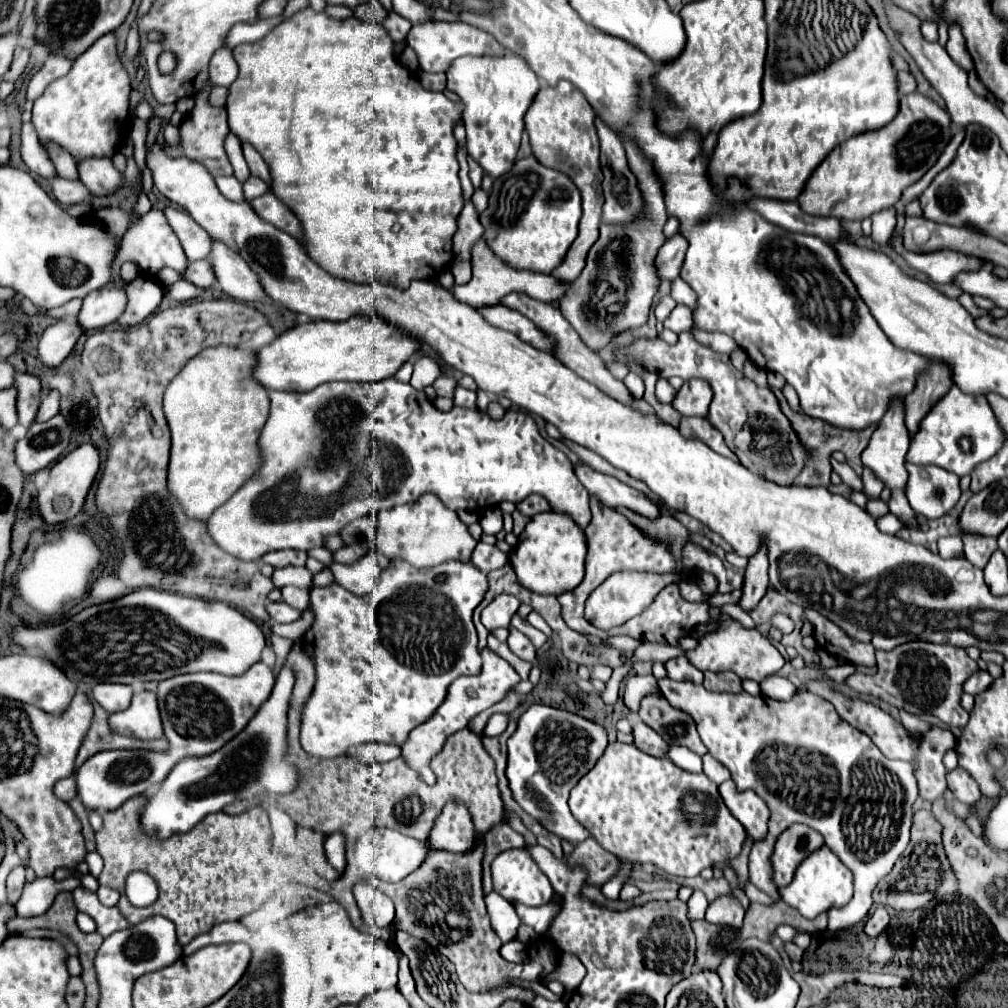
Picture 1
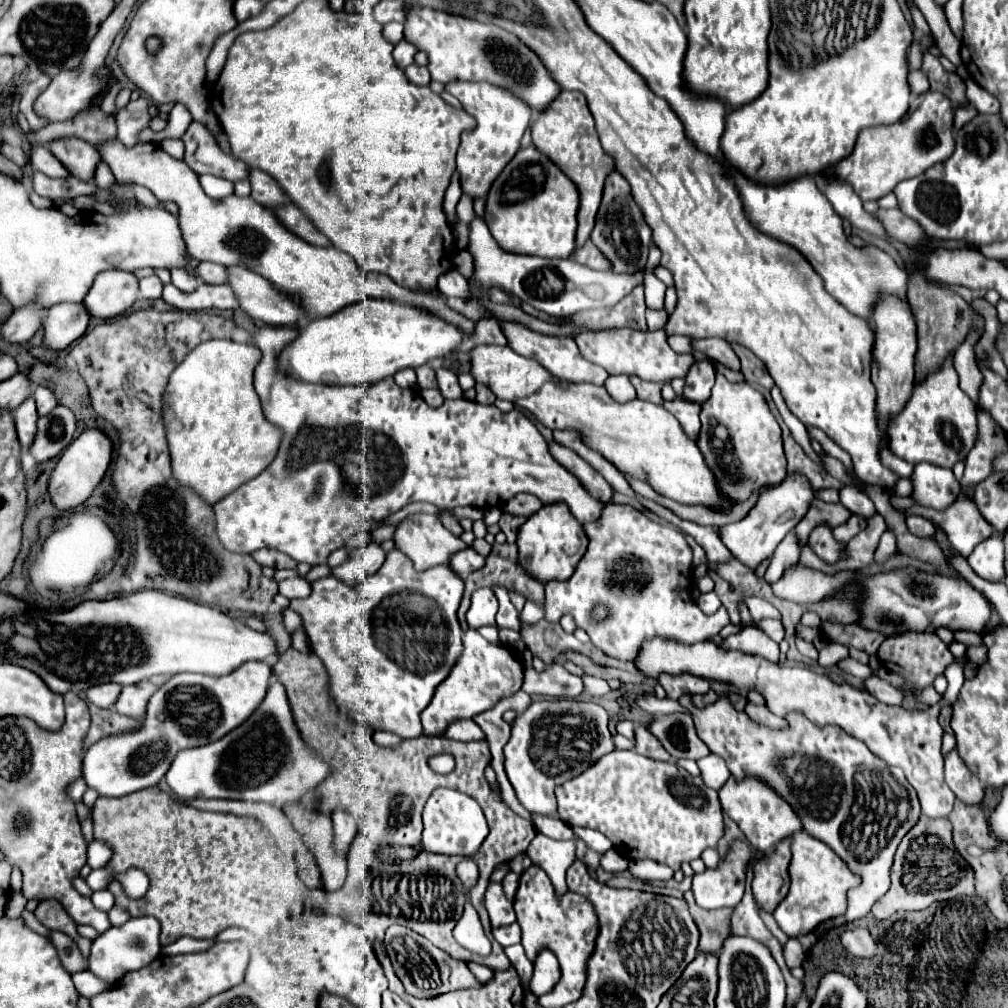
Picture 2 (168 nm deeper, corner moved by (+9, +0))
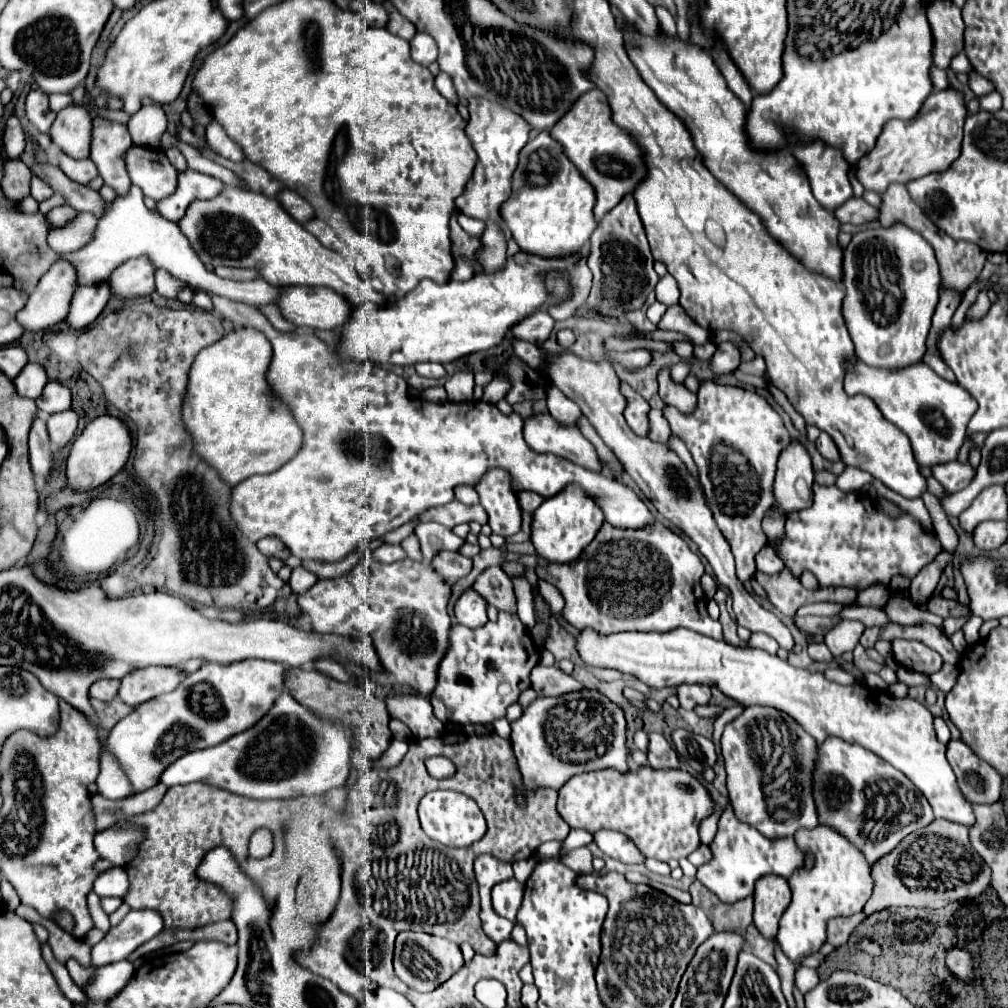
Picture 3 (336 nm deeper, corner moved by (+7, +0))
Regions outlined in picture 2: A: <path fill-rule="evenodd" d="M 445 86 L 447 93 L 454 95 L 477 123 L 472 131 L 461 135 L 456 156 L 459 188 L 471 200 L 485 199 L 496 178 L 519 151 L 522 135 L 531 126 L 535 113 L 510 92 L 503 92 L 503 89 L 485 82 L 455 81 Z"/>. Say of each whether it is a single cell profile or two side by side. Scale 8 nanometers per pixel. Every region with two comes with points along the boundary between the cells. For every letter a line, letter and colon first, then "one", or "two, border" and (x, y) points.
A: one

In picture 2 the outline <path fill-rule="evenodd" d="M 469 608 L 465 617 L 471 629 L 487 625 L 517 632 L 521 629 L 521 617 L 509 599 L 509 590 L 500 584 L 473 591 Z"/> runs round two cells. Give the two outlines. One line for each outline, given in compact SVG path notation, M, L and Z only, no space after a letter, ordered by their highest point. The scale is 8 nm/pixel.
M499 584L491 586L491 592L494 593L499 604L498 612L495 616L495 626L500 629L508 628L517 632L520 631L521 617L509 599L509 590Z
M483 587L473 591L469 608L465 615L469 628L477 630L482 626L495 626L499 604L491 588Z

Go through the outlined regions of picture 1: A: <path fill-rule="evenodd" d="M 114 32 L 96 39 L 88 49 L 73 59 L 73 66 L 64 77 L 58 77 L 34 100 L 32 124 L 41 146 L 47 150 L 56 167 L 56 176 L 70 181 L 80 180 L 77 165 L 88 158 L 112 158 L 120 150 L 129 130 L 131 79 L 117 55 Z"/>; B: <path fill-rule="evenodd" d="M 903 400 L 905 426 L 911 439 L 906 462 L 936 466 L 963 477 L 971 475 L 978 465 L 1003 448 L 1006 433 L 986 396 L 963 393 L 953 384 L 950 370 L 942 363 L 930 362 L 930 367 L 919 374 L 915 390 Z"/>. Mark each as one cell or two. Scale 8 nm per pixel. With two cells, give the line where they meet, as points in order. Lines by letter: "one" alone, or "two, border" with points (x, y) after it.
A: two, border (44, 146), (48, 143), (58, 146), (66, 151), (77, 164)
B: two, border (954, 384), (926, 413), (920, 421), (916, 432), (910, 436)

